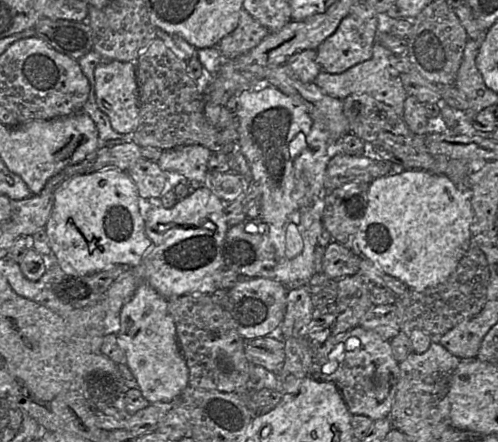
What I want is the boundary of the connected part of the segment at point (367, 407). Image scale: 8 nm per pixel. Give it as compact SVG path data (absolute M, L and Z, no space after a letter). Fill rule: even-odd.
M358 326L343 335L328 337L318 348L314 344L314 360L321 368L321 380L333 382L338 387L352 415L365 415L374 421L389 417L399 380L399 362L388 340Z

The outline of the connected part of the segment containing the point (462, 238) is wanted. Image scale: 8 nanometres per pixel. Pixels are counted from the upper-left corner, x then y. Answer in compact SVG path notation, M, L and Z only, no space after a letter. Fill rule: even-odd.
M402 158L400 160L376 160L370 170L365 171L365 176L359 178L353 185L344 187L330 202L324 202L324 221L319 234L321 246L335 243L340 247L340 239L346 244L355 244L359 252L381 274L398 284L406 287L423 287L438 283L453 269L457 259L467 245L473 229L473 196L469 196L450 180L441 176L428 173L427 171L402 172Z

